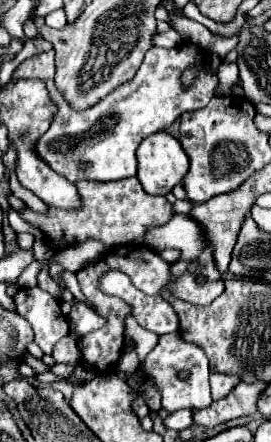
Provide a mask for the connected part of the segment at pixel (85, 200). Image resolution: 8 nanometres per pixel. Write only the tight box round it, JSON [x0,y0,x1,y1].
[19,177,173,251]

